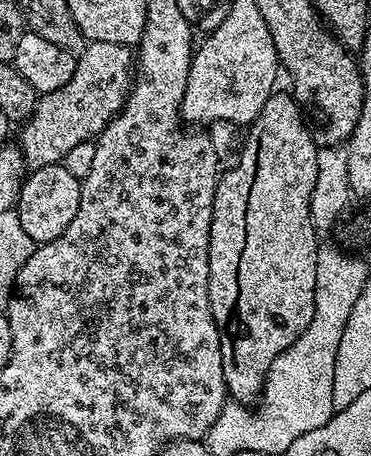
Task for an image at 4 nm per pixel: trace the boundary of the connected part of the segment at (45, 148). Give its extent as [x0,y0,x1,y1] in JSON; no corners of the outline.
[17,41,133,170]

